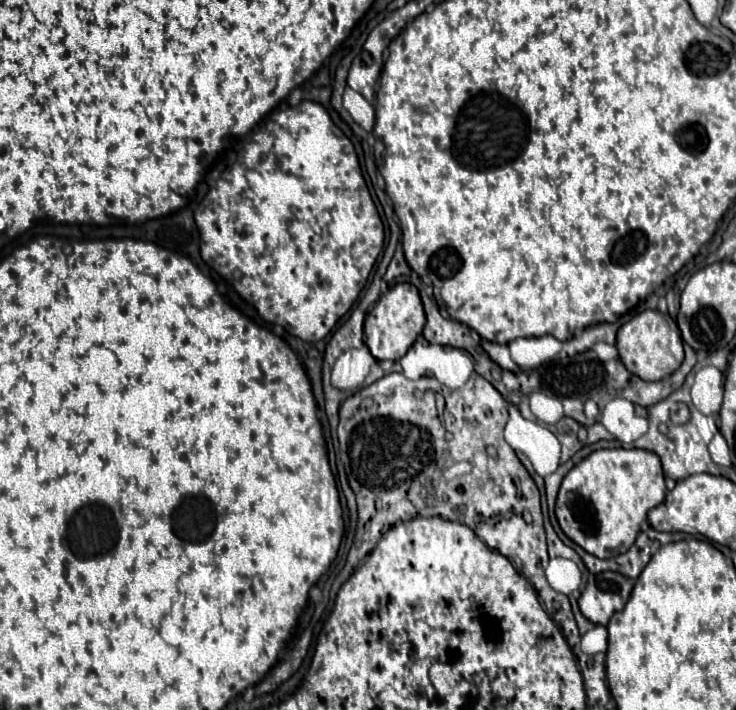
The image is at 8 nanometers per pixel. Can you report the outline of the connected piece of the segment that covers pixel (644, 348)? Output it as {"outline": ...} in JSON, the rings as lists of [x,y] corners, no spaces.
{"outline":[[[646,309],[634,315],[628,323],[618,329],[616,347],[622,363],[634,375],[644,381],[660,381],[666,375],[672,375],[684,359],[684,342],[677,323],[669,315],[660,311]]]}

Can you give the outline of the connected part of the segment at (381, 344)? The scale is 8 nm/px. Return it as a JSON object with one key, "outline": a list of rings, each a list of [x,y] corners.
{"outline":[[[398,283],[376,301],[374,309],[367,315],[364,322],[365,345],[370,349],[372,357],[378,361],[382,359],[398,361],[418,339],[424,323],[426,323],[426,317],[424,317],[418,289],[410,283]]]}

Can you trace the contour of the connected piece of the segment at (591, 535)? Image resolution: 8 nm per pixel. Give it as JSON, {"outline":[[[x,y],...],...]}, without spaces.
{"outline":[[[598,449],[578,463],[562,481],[556,499],[556,519],[568,539],[598,559],[610,559],[630,549],[646,515],[666,497],[662,463],[644,449]]]}

